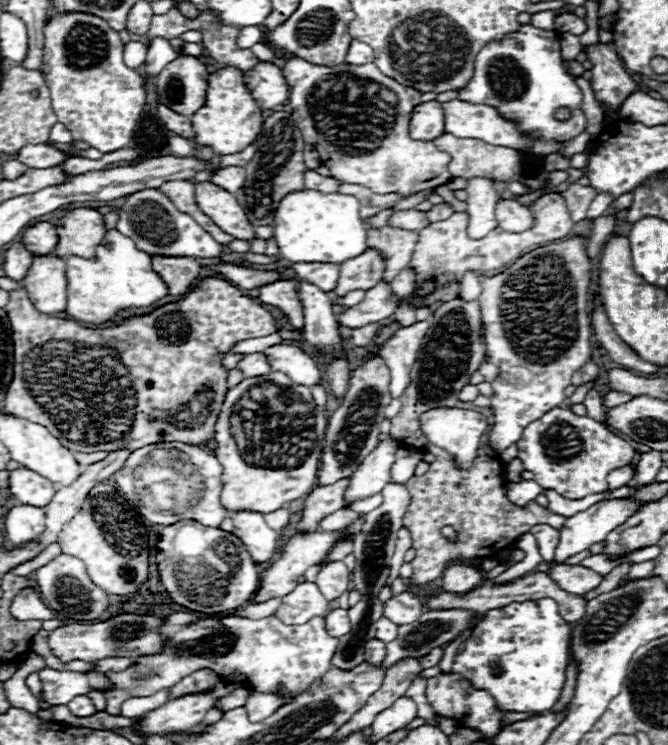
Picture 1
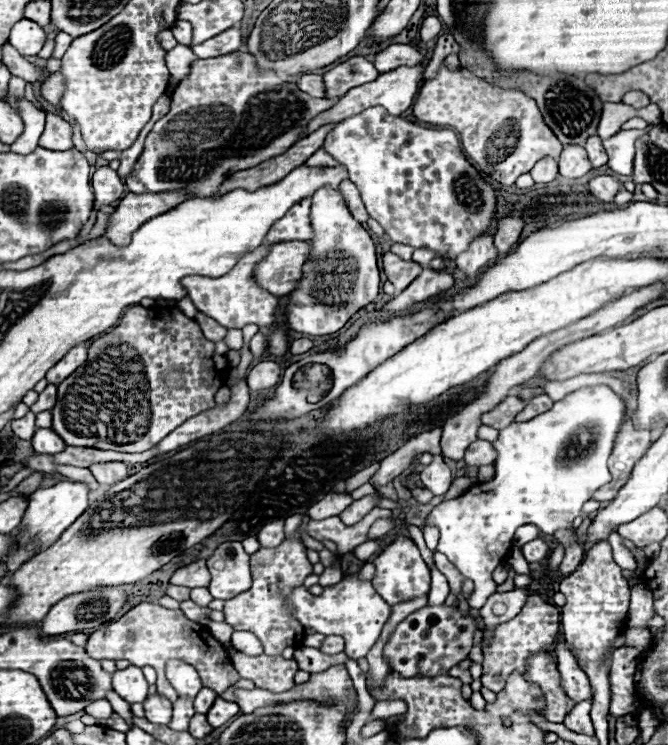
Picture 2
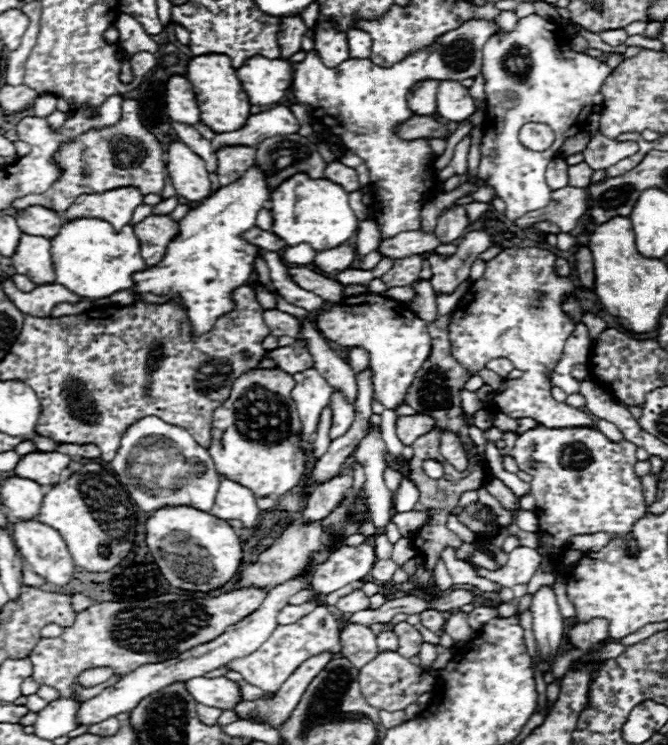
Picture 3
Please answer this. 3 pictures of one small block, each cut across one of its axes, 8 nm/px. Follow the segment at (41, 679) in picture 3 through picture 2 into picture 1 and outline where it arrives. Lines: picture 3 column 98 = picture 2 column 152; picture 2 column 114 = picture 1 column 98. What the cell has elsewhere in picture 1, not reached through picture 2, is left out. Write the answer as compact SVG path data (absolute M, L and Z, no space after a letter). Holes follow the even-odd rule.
M118 614L96 624L68 624L50 632L48 646L60 662L72 662L72 660L94 662L102 658L114 658L114 656L140 658L148 654L158 654L162 652L164 646L164 636L160 632L160 628L164 626L164 618L166 616Z

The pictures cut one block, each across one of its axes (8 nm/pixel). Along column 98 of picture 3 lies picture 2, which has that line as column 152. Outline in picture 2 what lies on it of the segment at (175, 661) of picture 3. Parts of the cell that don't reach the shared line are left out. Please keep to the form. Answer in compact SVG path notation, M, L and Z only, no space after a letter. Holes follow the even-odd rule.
M158 692L148 694L148 698L144 700L144 712L146 712L146 718L154 724L168 724L172 716L172 702Z

